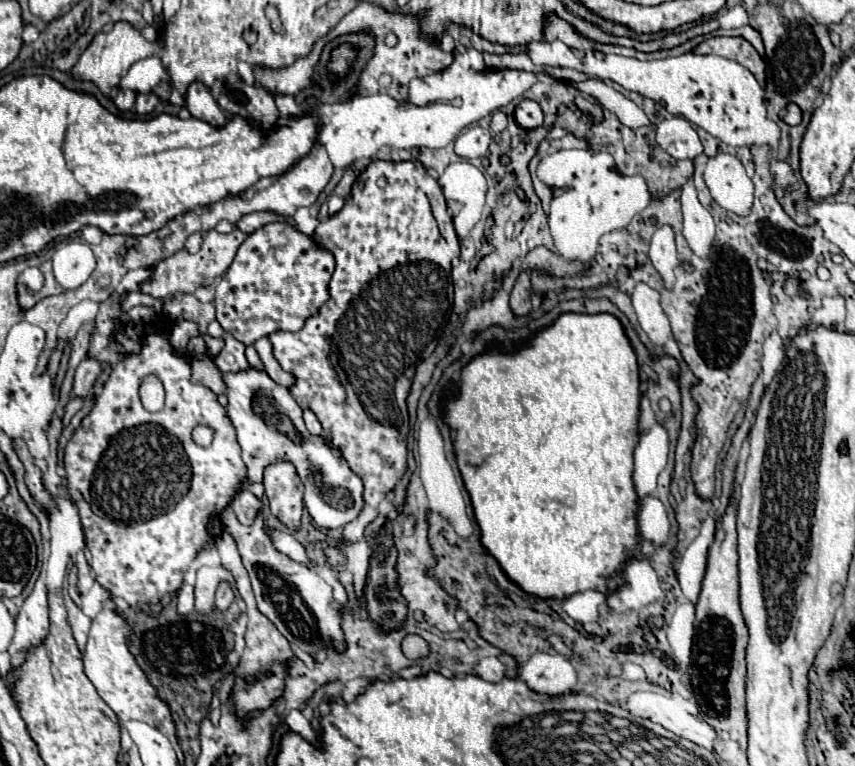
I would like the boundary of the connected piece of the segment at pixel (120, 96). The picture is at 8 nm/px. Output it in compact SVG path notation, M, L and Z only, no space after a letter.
M119 89L119 93L117 93L113 103L117 105L119 111L129 111L135 105L135 91L129 91L129 89L123 91L123 89Z

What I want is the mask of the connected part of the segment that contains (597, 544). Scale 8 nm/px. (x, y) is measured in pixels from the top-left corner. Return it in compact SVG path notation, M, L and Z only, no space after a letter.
M563 313L551 327L543 329L527 347L519 353L503 355L499 351L489 351L475 357L459 379L461 395L449 399L445 405L445 423L453 431L453 445L457 453L459 471L467 483L471 495L473 513L481 529L483 547L499 561L503 571L511 581L515 581L523 591L537 597L571 597L587 589L607 591L615 587L615 575L625 569L625 559L641 555L641 539L635 535L637 529L637 493L633 489L633 449L637 445L637 413L639 413L639 371L637 357L631 349L629 339L623 333L621 323L609 313L581 315L581 313Z

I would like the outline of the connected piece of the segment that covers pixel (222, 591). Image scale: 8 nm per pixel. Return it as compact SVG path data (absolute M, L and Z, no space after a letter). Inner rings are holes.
M223 583L223 585L219 585L219 589L217 589L217 595L215 595L215 611L225 611L231 603L233 603L233 591L231 591L231 587L227 585L227 583Z

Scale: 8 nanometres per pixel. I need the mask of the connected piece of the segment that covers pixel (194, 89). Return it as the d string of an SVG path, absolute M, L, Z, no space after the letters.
M193 83L193 85L189 85L187 95L185 95L185 103L187 103L189 113L191 113L195 119L207 121L207 123L213 125L213 127L223 127L223 125L227 123L225 113L221 113L217 101L213 99L211 91L209 91L203 83Z

